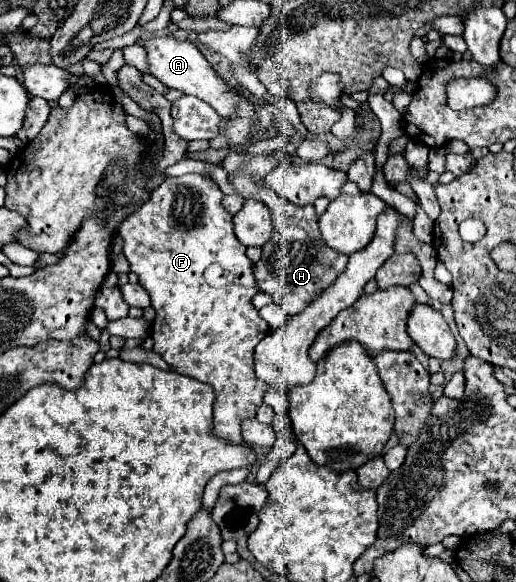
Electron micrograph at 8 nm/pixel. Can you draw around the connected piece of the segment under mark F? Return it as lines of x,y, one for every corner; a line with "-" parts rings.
182,175
182,177
172,177
172,179
166,179
162,185
158,185
152,193
150,193
150,199
138,207
132,215
128,215
120,227
118,227
118,233
122,235
124,239
124,255
130,263
130,271
134,271
140,279
140,285
146,287
146,291
150,293
150,299
152,299
152,307
156,309
156,319
154,319
154,325
152,325
152,339
154,339
154,351
158,355
164,357
166,363
172,365
174,371
182,373
182,375
188,375
188,377
194,377
198,381
204,381
208,385
214,387
214,393
216,393
216,399
214,399
214,435
218,437
224,437
224,439
230,439
232,443
244,443
242,441
242,435
240,435
240,421
246,419
246,417
252,417
256,415
256,407
262,403
262,395
266,391
266,383
260,381
254,373
254,347
266,337
268,333
268,323
258,315
258,311
252,307
252,297
260,291
256,281
254,281
254,275
252,275
252,263
250,259
246,257
246,247
236,239
234,231
232,231
232,215
222,207
222,191
218,189
218,185
204,177
204,175

